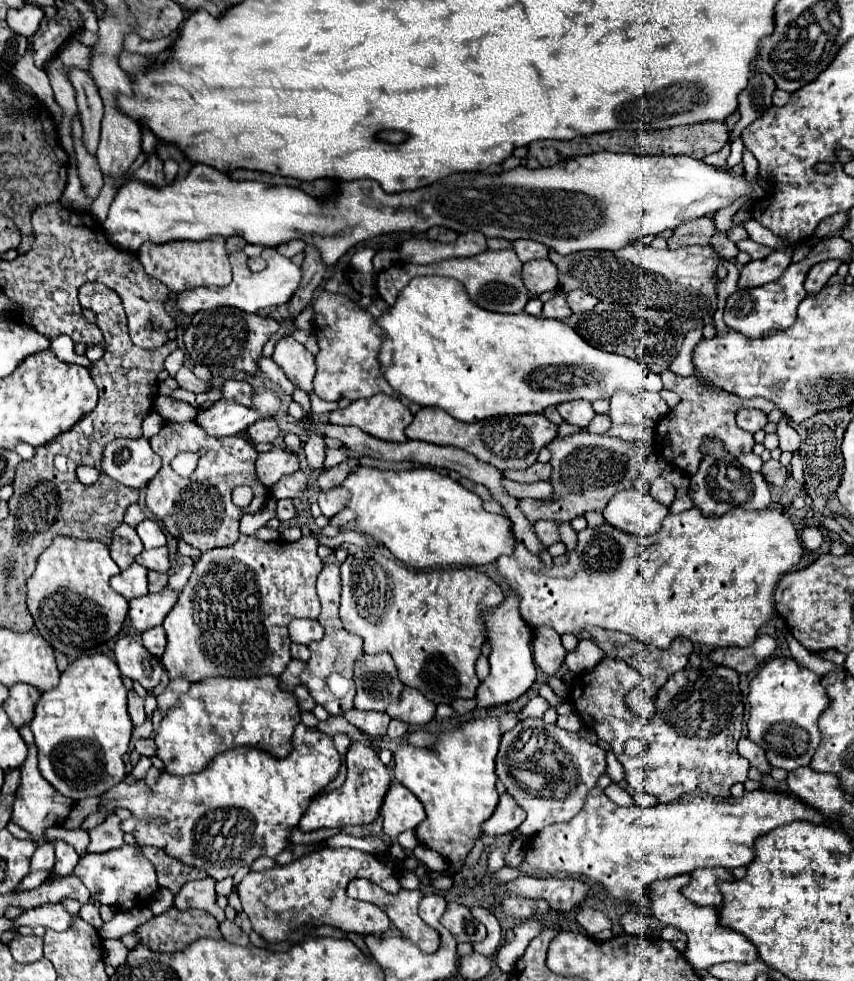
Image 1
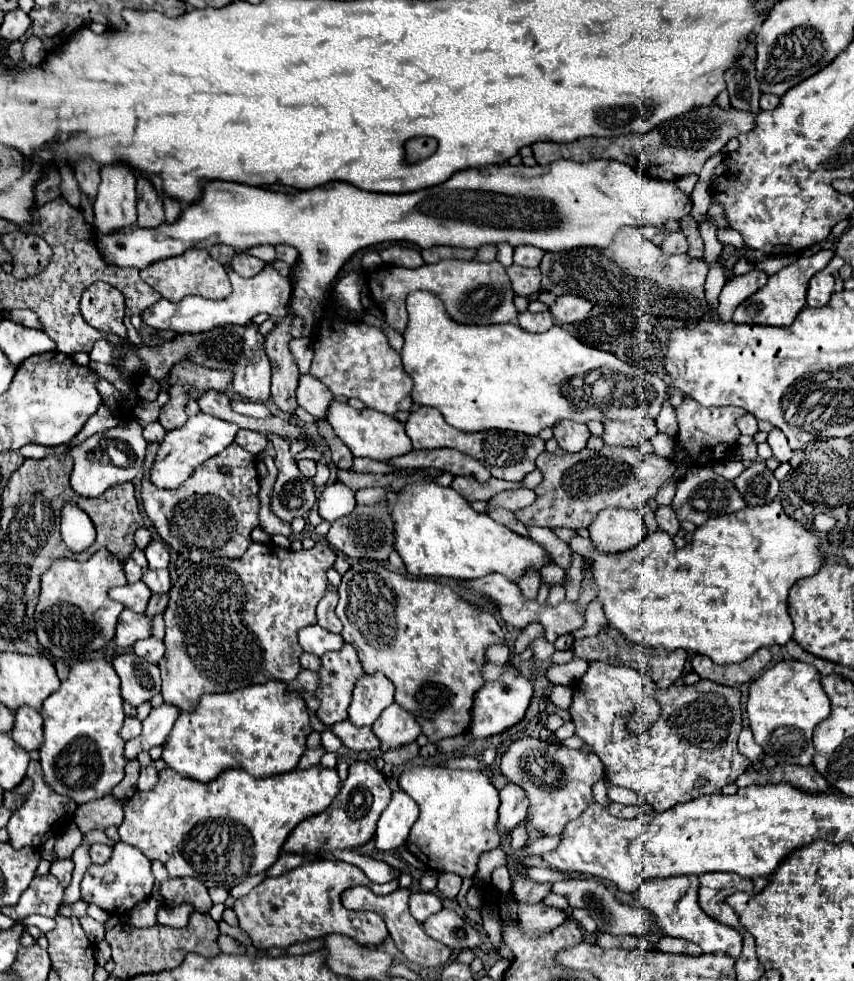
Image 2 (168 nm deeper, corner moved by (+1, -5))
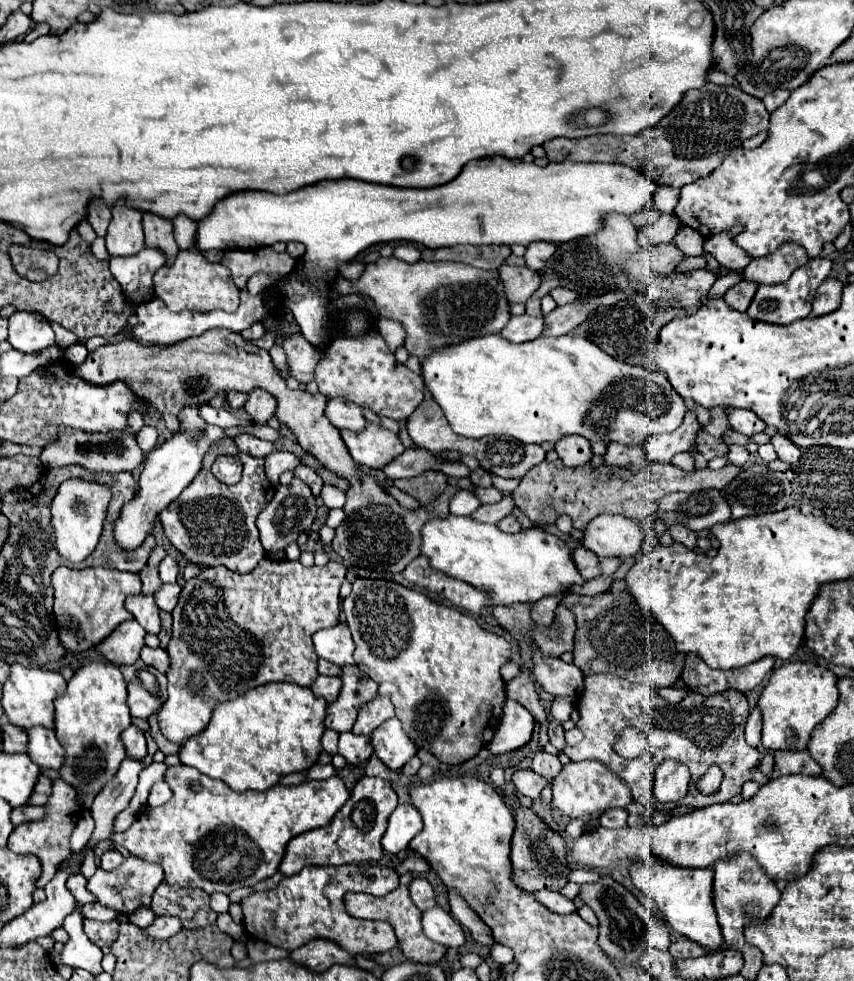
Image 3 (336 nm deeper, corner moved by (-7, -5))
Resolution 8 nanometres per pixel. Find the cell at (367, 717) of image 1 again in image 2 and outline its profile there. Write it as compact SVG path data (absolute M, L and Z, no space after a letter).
M350 720L338 722L330 728L346 748L354 750L354 752L372 752L380 748L380 740L370 732L368 726L354 726Z

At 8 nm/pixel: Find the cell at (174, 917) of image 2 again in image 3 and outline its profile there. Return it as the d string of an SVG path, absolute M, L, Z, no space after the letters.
M158 916L158 918L152 922L152 926L148 926L144 932L146 932L148 936L152 936L152 938L164 940L164 938L174 936L180 928L182 928L182 922L180 922L178 916Z

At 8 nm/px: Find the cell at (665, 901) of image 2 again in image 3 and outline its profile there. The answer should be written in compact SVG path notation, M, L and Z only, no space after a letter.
M644 860L630 864L632 882L654 900L670 928L696 944L702 944L708 952L724 950L724 938L712 906L712 870L710 868L672 868L670 864L658 864L658 860Z

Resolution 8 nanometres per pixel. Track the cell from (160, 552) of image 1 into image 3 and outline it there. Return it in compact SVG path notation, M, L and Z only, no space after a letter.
M162 584L162 586L154 592L154 598L156 598L158 608L162 608L162 610L166 610L166 612L172 612L172 608L176 606L178 594L180 594L180 586L178 586L178 584Z

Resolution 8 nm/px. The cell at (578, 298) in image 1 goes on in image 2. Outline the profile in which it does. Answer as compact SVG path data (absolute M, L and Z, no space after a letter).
M560 296L556 298L556 302L550 306L550 312L554 316L554 322L558 326L564 324L574 324L586 318L586 314L592 310L592 304L588 300L582 300L578 296Z

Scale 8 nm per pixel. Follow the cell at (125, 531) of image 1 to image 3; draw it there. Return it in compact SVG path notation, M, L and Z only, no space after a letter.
M146 566L146 568L142 568L140 580L142 580L142 594L154 594L156 588L162 584L156 566Z

